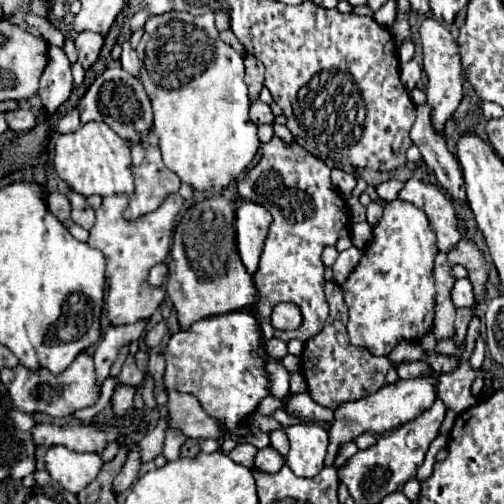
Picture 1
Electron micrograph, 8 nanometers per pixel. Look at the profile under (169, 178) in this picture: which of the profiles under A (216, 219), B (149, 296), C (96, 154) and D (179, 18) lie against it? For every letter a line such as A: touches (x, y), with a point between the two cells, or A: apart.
A: apart
B: touches (147, 213)
C: touches (133, 180)
D: touches (166, 166)

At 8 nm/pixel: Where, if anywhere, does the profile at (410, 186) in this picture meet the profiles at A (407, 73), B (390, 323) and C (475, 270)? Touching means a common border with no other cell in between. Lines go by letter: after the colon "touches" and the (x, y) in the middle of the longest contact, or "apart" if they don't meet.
A: apart
B: touches (426, 217)
C: touches (456, 245)

